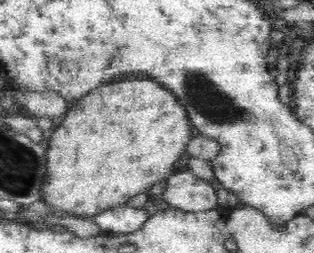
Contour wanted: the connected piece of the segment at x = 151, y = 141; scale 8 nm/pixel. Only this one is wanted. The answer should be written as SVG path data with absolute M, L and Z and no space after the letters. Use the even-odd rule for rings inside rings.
M130 76L126 80L109 82L98 87L86 93L78 101L71 103L62 124L47 135L49 143L47 145L46 180L42 185L43 202L49 204L51 208L59 210L60 215L68 214L77 218L88 219L92 214L108 210L108 208L116 208L116 206L128 202L128 198L150 190L156 182L167 179L169 175L173 174L174 164L182 158L184 152L187 152L188 143L193 139L194 127L189 119L187 108L183 105L184 102L180 101L180 97L168 89L167 84L163 84L163 81L155 80L155 77L152 76L148 76L148 78Z

